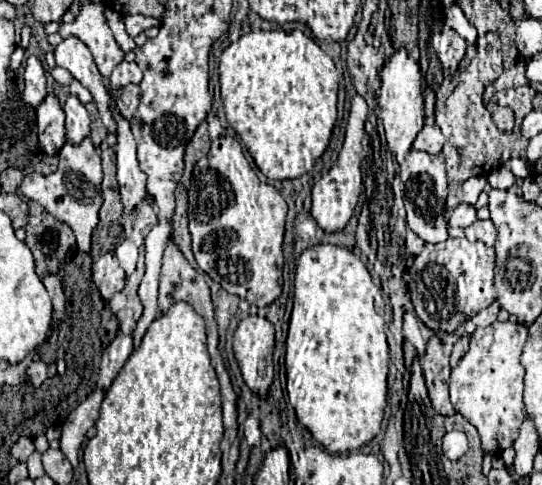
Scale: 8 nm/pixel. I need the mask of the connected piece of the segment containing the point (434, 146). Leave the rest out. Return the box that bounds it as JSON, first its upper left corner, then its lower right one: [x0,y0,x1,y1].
[413,125,445,155]

